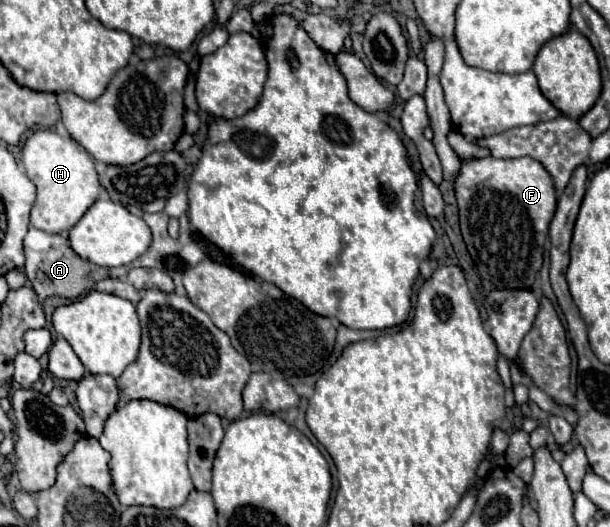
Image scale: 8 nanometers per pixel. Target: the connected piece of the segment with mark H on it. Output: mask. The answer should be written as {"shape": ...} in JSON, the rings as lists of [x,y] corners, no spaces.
{"shape":[[[38,129],[26,139],[22,163],[28,179],[36,185],[36,201],[30,213],[30,223],[36,229],[68,233],[102,191],[92,157],[72,137],[62,137],[54,129]]]}

